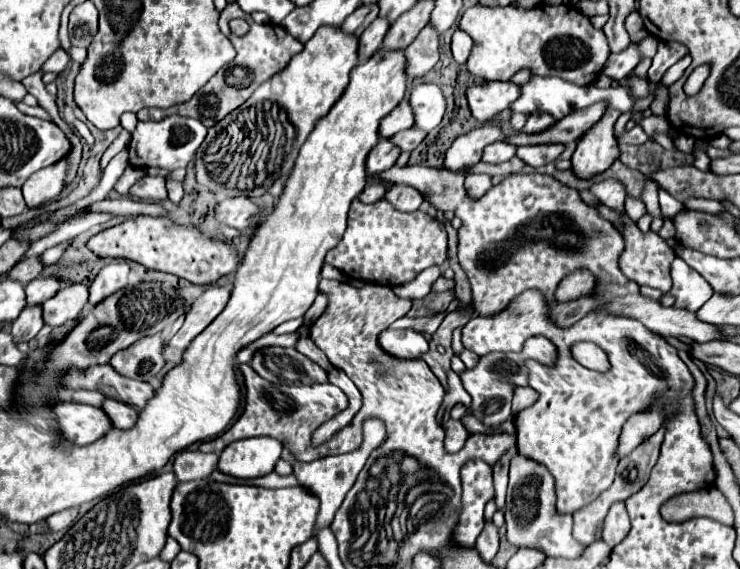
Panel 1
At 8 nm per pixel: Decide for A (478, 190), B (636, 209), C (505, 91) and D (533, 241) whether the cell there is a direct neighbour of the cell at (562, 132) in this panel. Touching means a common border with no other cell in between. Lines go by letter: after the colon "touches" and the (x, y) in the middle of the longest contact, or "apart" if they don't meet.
A: apart
B: apart
C: apart
D: apart

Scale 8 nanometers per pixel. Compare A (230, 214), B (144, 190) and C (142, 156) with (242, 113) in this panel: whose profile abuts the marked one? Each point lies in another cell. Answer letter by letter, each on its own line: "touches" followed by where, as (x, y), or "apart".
A: touches (237, 196)
B: apart
C: touches (201, 143)

